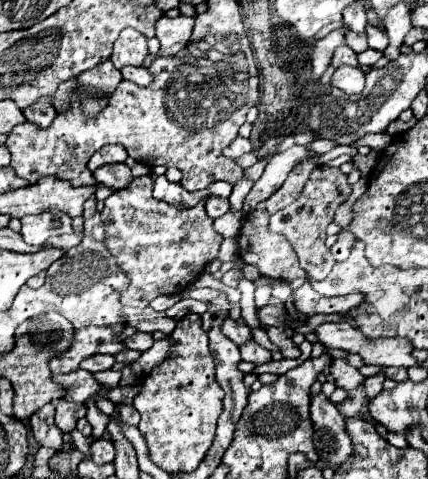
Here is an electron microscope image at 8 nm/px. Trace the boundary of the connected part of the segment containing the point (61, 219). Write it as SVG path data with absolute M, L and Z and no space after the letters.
M43 212L35 216L23 216L21 224L21 236L31 246L41 246L51 236L73 232L71 218L65 212Z

